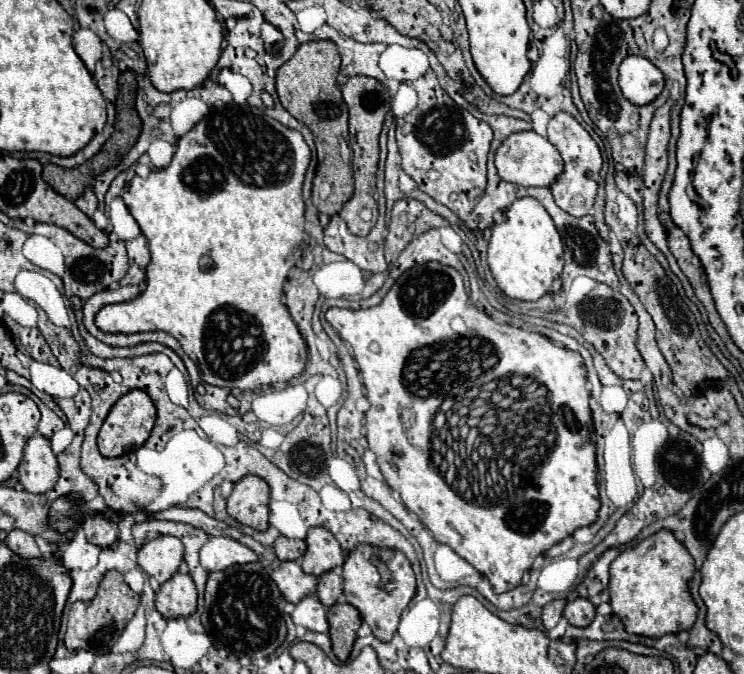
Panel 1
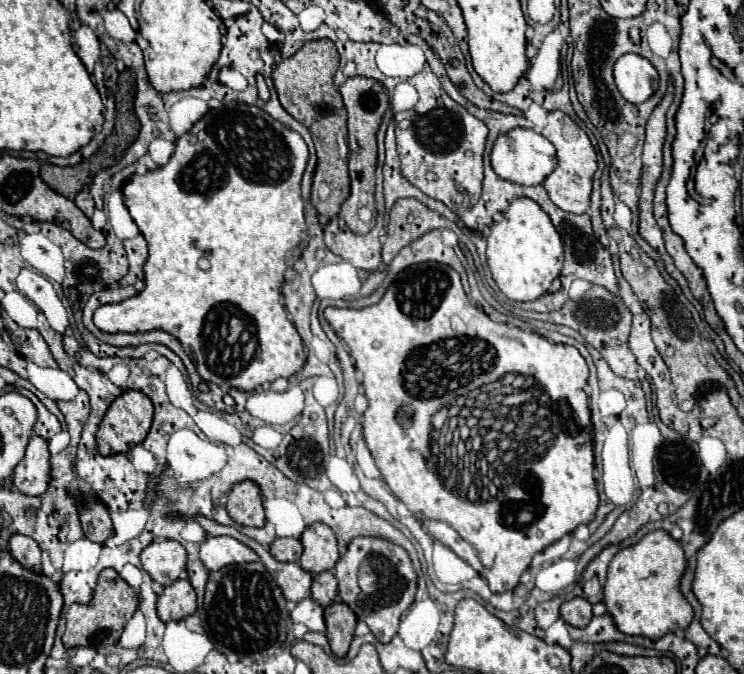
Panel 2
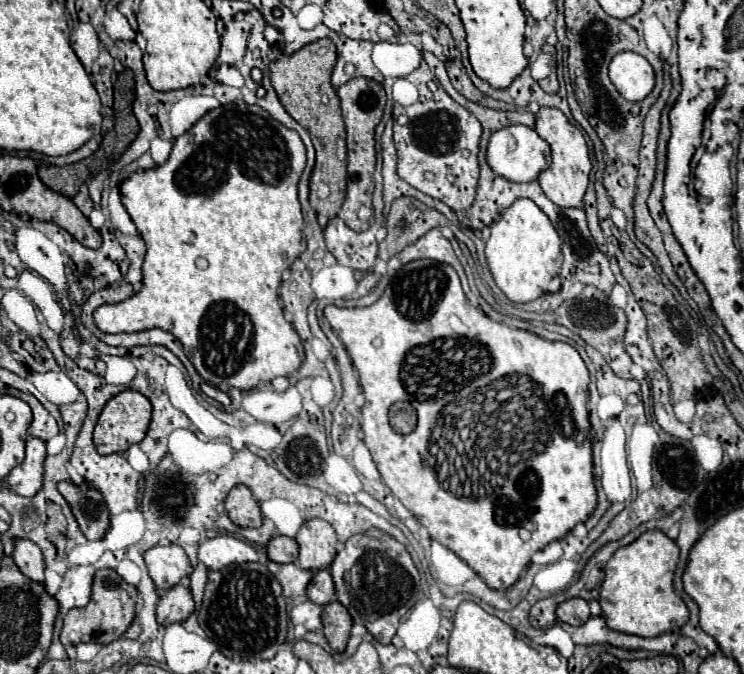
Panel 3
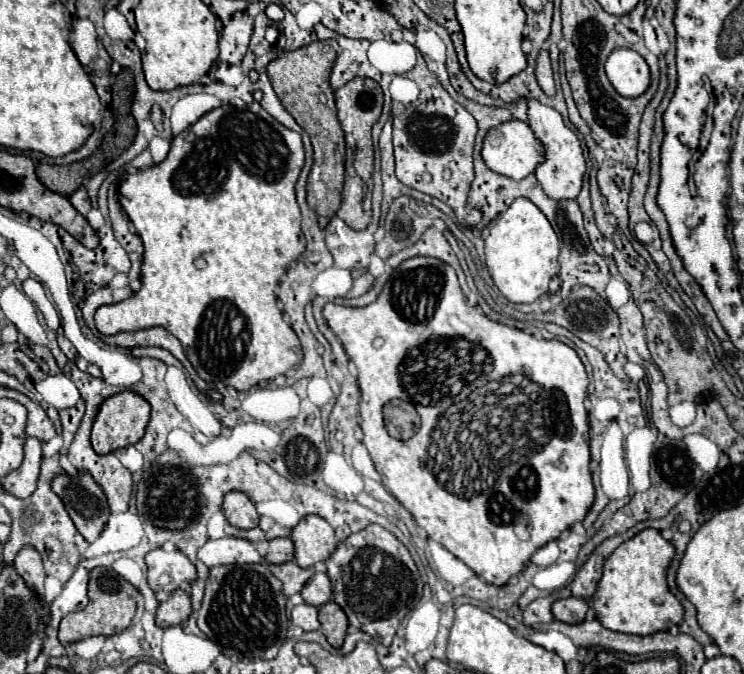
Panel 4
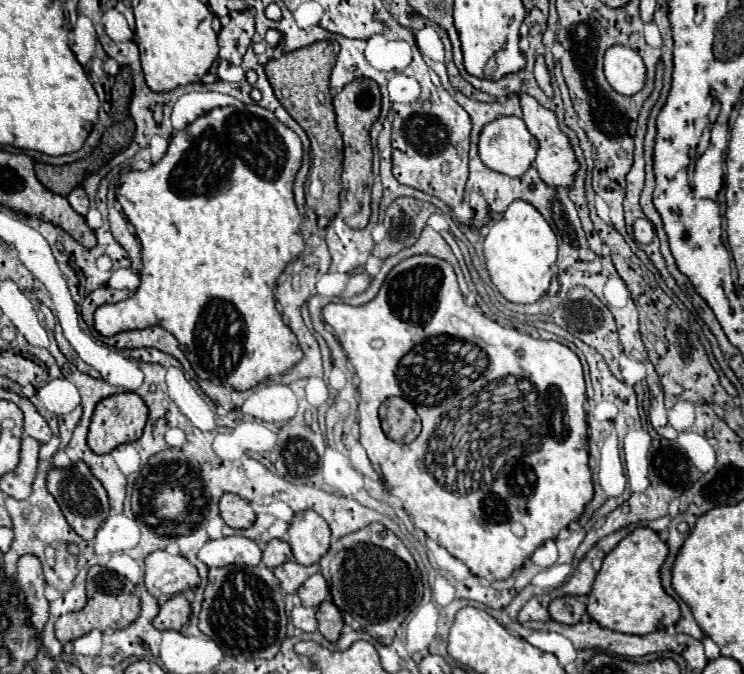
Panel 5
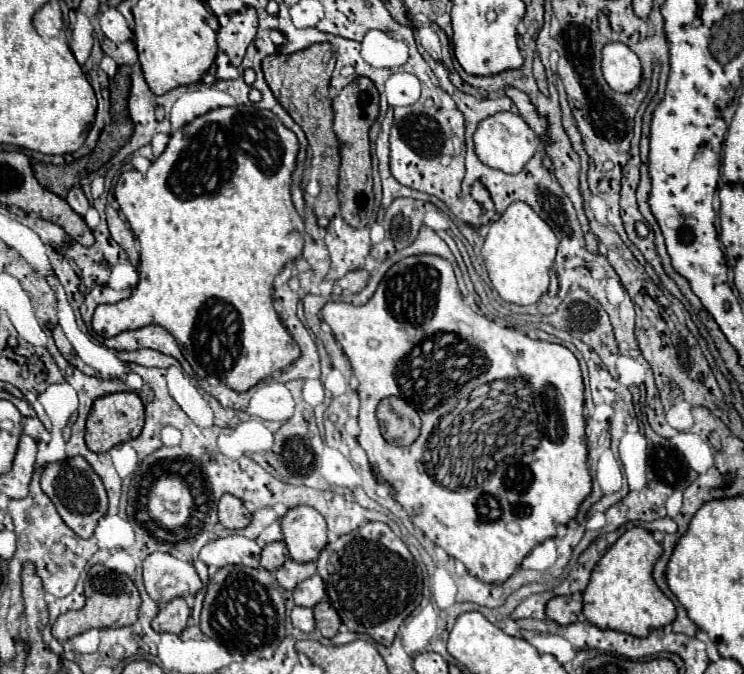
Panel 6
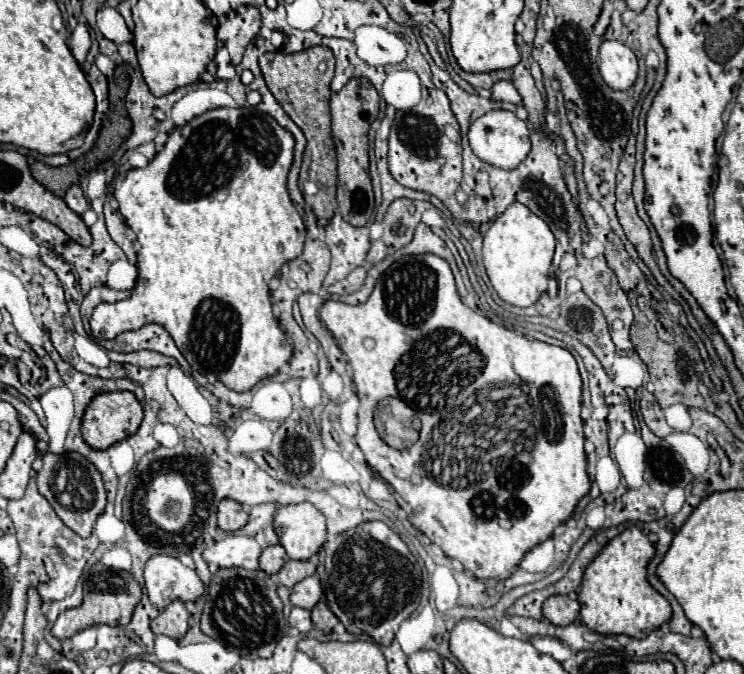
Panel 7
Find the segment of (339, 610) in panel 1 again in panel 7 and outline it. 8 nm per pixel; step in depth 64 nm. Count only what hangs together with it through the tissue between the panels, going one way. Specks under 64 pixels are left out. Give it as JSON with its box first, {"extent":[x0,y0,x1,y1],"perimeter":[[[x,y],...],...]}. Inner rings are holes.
{"extent":[312,600,338,632],"perimeter":[[[320,600],[320,602],[312,608],[312,622],[314,622],[314,626],[318,626],[320,630],[330,632],[330,630],[338,624],[338,618],[330,612],[330,608],[326,606],[326,600]]]}

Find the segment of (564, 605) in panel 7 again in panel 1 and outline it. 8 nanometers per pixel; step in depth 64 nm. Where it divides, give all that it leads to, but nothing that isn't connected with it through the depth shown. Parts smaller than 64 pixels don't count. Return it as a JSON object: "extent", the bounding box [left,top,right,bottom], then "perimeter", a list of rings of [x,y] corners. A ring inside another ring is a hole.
{"extent":[564,598,596,626],"perimeter":[[[576,598],[574,602],[568,602],[564,608],[564,618],[572,624],[572,626],[588,626],[596,612],[594,612],[594,604],[586,598]]]}

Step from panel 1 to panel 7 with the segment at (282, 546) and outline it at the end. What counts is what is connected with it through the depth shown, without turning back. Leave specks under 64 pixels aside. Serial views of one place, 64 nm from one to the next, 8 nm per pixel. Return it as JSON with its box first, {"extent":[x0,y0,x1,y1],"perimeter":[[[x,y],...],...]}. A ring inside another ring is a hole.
{"extent":[260,544,288,574],"perimeter":[[[280,544],[268,546],[260,556],[260,570],[264,570],[266,574],[276,574],[286,560],[288,560],[288,554]]]}

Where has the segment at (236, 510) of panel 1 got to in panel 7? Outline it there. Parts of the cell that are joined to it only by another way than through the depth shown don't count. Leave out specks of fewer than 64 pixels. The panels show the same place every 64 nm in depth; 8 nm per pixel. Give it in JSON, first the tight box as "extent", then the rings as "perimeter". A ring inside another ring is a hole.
{"extent":[218,498,248,532],"perimeter":[[[230,498],[220,502],[220,506],[218,506],[218,528],[220,530],[236,532],[246,522],[248,522],[248,514],[246,514],[246,510],[238,502],[234,502]]]}

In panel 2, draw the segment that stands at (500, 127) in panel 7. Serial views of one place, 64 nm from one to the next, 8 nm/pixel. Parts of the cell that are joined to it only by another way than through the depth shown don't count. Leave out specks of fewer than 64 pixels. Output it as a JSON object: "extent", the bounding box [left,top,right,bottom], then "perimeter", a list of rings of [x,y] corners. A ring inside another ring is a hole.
{"extent":[490,128,556,186],"perimeter":[[[514,128],[496,138],[492,152],[490,152],[490,162],[492,162],[494,172],[500,178],[522,184],[522,186],[534,186],[534,184],[542,184],[544,178],[554,170],[556,150],[542,134],[530,128]]]}

